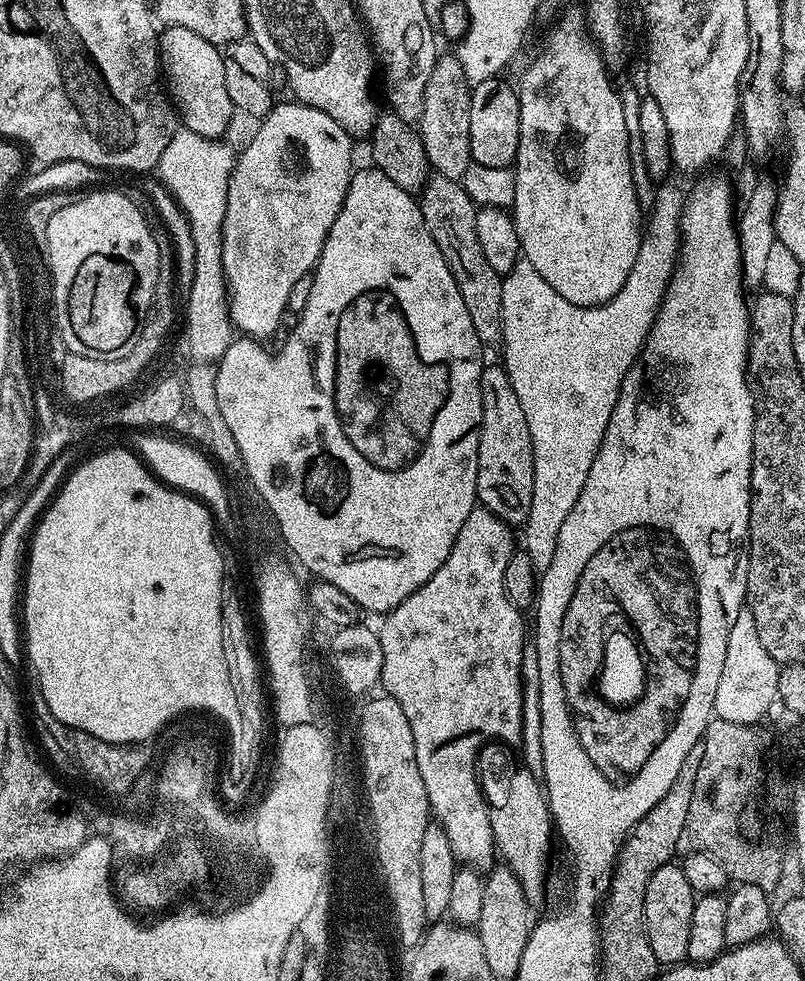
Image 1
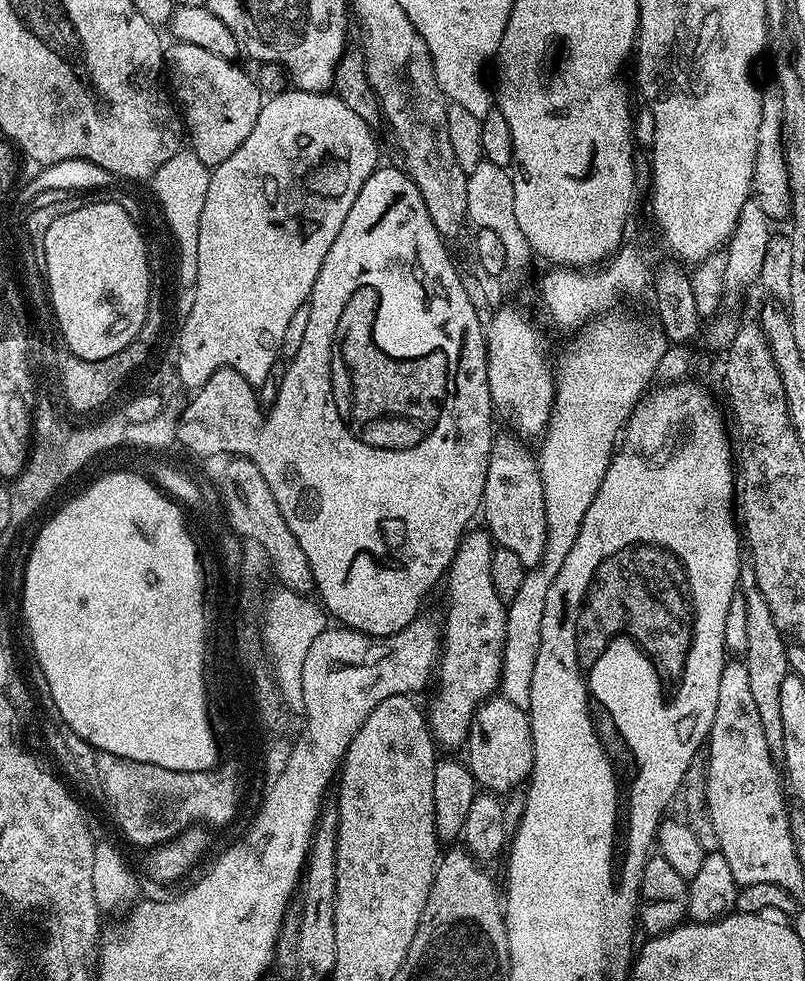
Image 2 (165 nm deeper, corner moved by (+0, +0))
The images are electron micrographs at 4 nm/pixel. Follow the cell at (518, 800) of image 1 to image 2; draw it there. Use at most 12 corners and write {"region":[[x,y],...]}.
{"region":[[493,695],[472,716],[466,763],[481,789],[531,777],[532,722]]}

